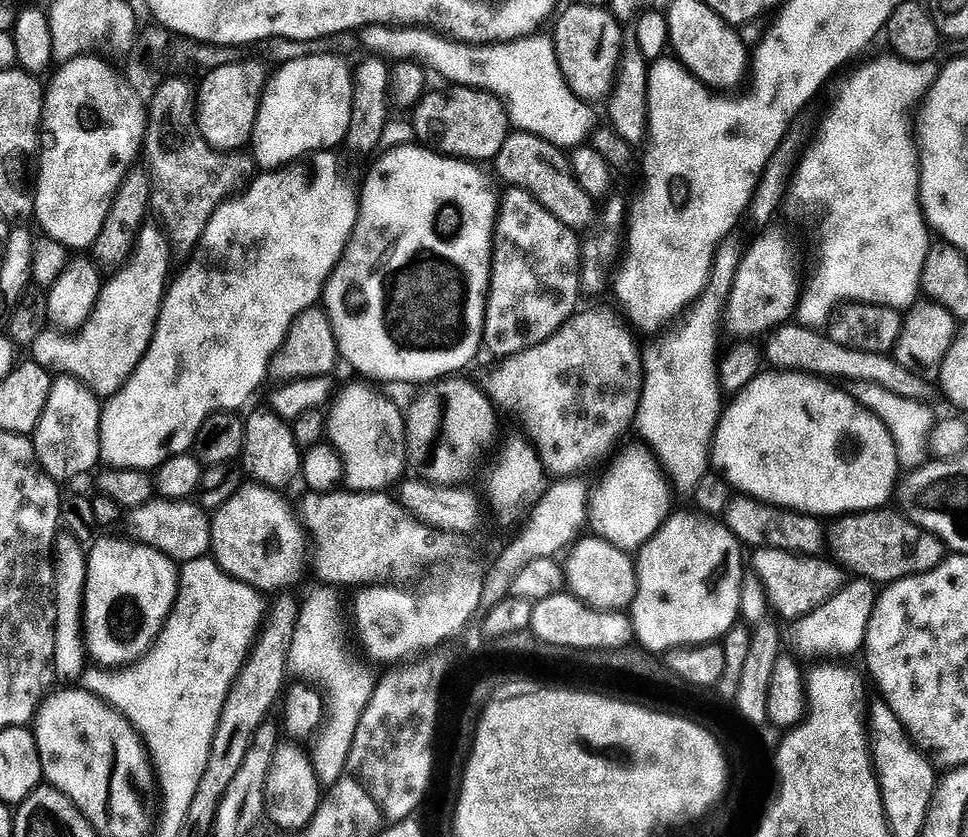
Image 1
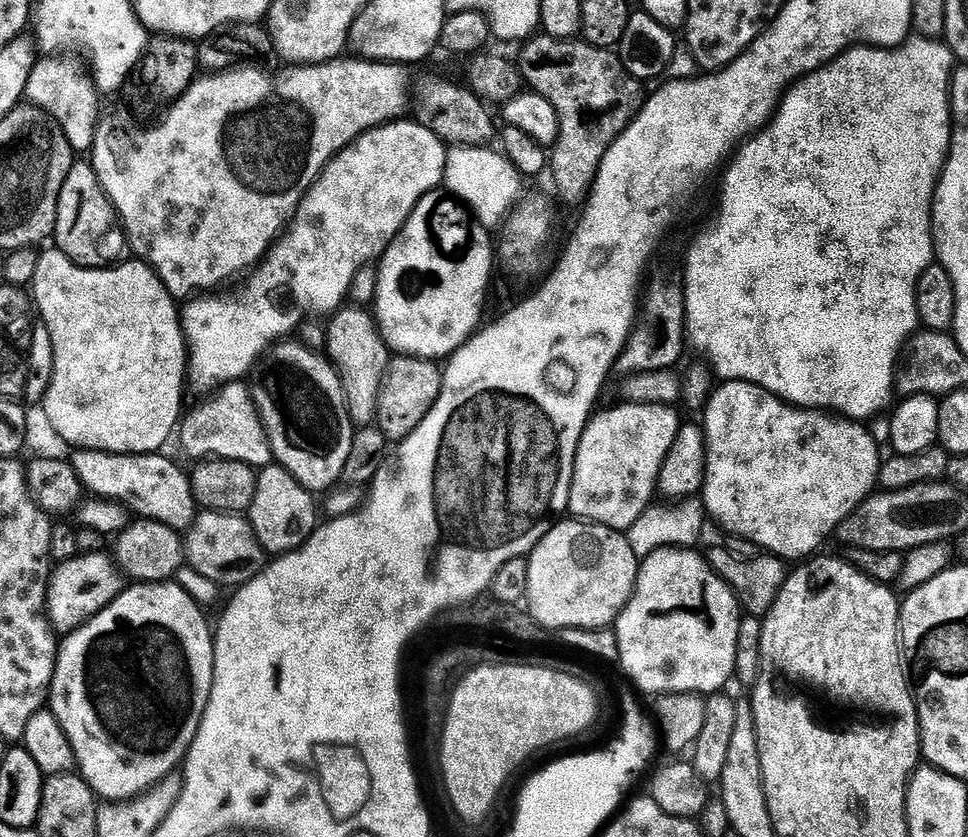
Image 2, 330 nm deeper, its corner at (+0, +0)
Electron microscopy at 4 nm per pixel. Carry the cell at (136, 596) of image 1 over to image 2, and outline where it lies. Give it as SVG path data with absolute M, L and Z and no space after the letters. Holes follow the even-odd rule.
M136 582L125 587L119 596L114 598L96 616L85 621L80 628L63 637L56 657L56 673L52 679L50 693L50 710L62 726L66 738L76 754L76 768L92 791L104 802L126 802L132 797L146 792L159 783L165 776L171 775L183 765L188 751L192 748L194 738L198 734L198 726L206 714L206 706L210 702L210 690L214 686L214 662L216 661L216 642L214 628L204 617L196 600L176 582L141 583Z

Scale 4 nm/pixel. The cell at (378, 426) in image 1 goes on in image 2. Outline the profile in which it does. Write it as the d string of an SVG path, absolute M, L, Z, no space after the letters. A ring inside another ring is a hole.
M355 306L341 307L328 322L326 355L340 375L350 418L353 425L371 425L376 418L380 387L384 385L390 359L390 349L380 335L380 325L376 323L376 317L371 311Z

